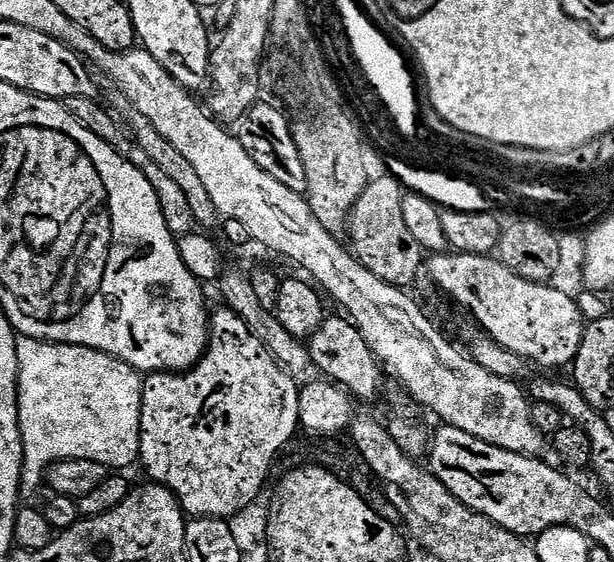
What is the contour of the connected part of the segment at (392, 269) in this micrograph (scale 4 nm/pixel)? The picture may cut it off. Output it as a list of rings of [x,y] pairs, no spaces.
[[[378,178],[365,187],[365,192],[356,196],[361,203],[357,208],[357,219],[353,219],[352,231],[357,231],[357,239],[351,243],[352,254],[362,265],[371,269],[379,279],[387,284],[404,286],[407,277],[422,274],[423,250],[407,231],[400,215],[400,202],[403,188],[396,180],[383,181]]]

